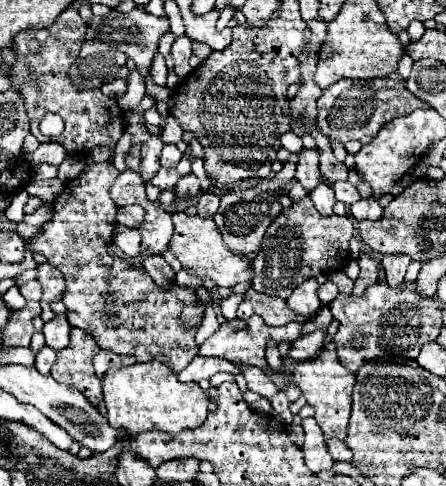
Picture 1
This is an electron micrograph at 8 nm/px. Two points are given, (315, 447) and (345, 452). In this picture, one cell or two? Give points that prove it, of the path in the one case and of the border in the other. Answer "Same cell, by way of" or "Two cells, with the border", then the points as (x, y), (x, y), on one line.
Two cells, with the border (326, 442), (329, 453), (331, 454), (331, 457), (335, 459), (336, 462)

